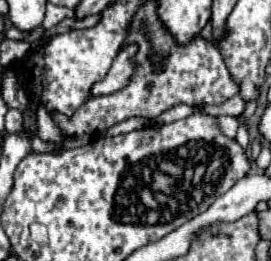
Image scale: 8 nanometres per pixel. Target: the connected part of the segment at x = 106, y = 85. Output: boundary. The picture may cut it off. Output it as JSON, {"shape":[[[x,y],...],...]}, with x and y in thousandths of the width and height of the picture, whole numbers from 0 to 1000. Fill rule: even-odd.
{"shape":[[[469,176],[469,184],[454,184],[432,207],[432,222],[424,222],[410,268],[402,268],[402,284],[336,337],[343,368],[417,360],[417,352],[446,345],[476,314],[476,299],[491,284],[491,215],[498,215],[498,192],[506,192],[506,176]]]}

